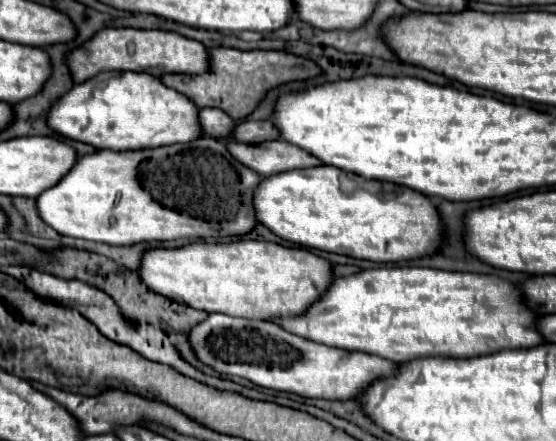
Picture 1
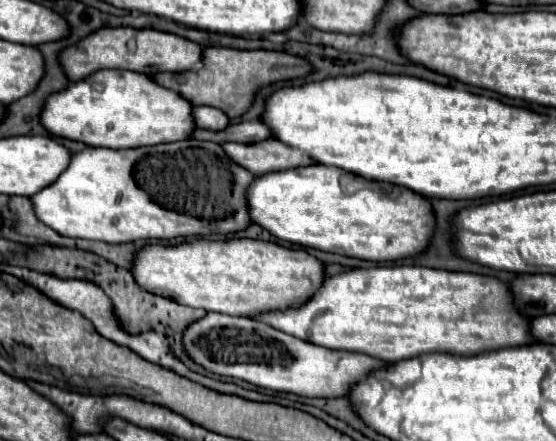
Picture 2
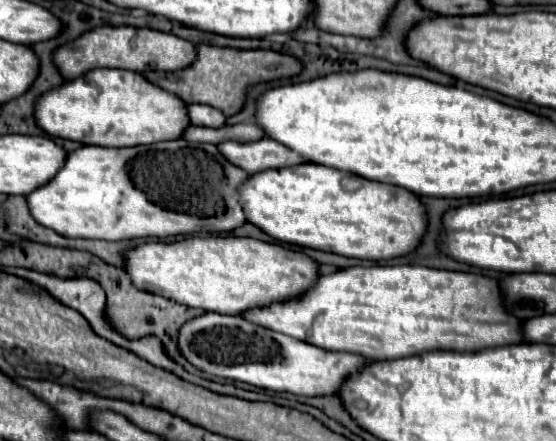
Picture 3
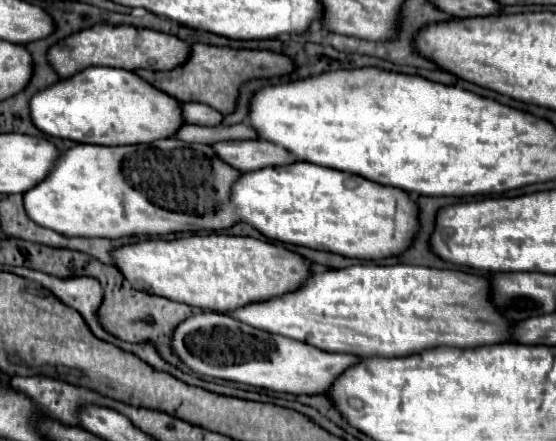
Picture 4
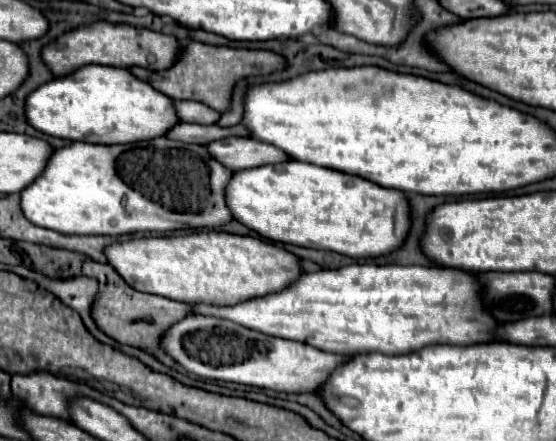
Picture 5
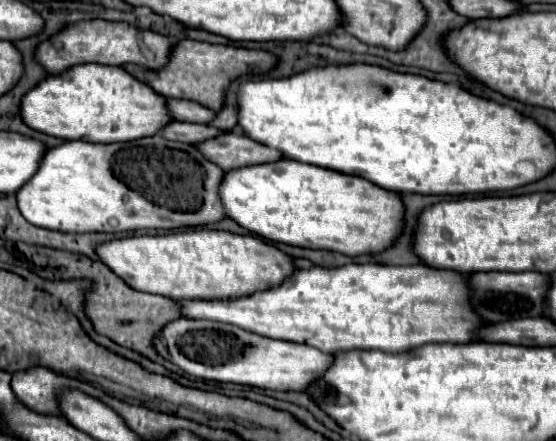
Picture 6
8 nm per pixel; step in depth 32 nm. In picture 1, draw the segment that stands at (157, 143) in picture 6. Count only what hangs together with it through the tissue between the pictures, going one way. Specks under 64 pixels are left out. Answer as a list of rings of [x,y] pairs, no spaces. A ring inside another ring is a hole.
[[[200,138],[188,144],[172,144],[152,150],[112,152],[98,150],[80,156],[74,168],[50,190],[42,192],[36,202],[40,216],[58,234],[104,242],[112,246],[132,246],[138,242],[168,242],[178,238],[228,238],[244,236],[258,226],[254,210],[254,192],[262,176],[238,162],[224,142]]]

